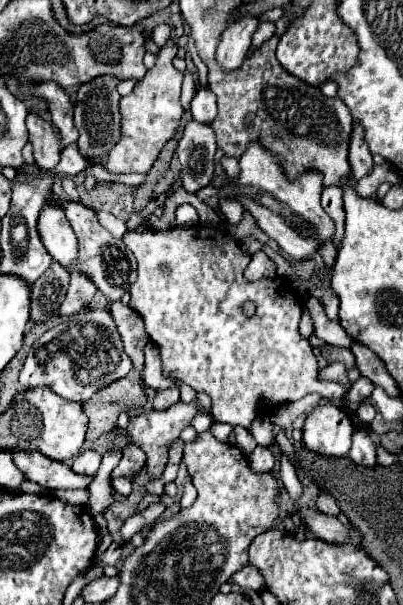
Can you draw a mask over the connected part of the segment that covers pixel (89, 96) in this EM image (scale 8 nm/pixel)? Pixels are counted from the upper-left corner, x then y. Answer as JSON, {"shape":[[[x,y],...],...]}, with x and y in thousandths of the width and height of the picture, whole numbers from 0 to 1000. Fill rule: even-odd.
{"shape":[[[243,127],[223,137],[208,137],[194,150],[189,180],[184,180],[184,203],[199,217],[194,240],[199,240],[199,253],[228,269],[243,269],[293,236],[293,223],[298,223],[293,167],[298,167],[298,157],[288,154],[288,140],[293,140],[293,131],[283,131],[283,127]]]}

